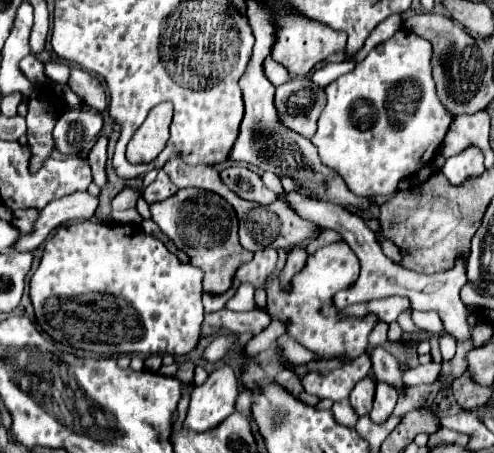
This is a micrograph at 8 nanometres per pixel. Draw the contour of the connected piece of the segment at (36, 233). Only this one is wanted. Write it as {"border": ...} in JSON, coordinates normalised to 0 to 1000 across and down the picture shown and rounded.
{"border":[[[154,424],[154,430],[138,430],[130,439],[113,439],[97,448],[69,488],[69,501],[61,514],[40,519],[32,532],[36,554],[69,554],[85,541],[85,532],[97,528],[97,519],[121,501],[126,492],[142,483],[182,483],[190,475],[200,448],[198,435],[178,430],[178,424]]]}

